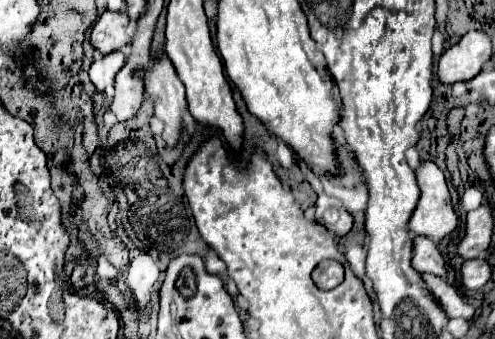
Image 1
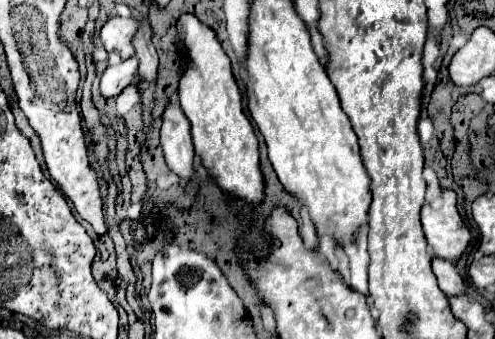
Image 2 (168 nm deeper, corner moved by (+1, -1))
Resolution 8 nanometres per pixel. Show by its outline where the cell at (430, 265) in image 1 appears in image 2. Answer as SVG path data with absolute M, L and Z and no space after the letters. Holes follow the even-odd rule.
M433 257L431 259L431 267L433 267L433 273L435 273L437 283L439 283L443 293L447 293L447 295L461 295L465 291L463 289L463 279L461 279L459 271L455 269L455 265L451 261Z

